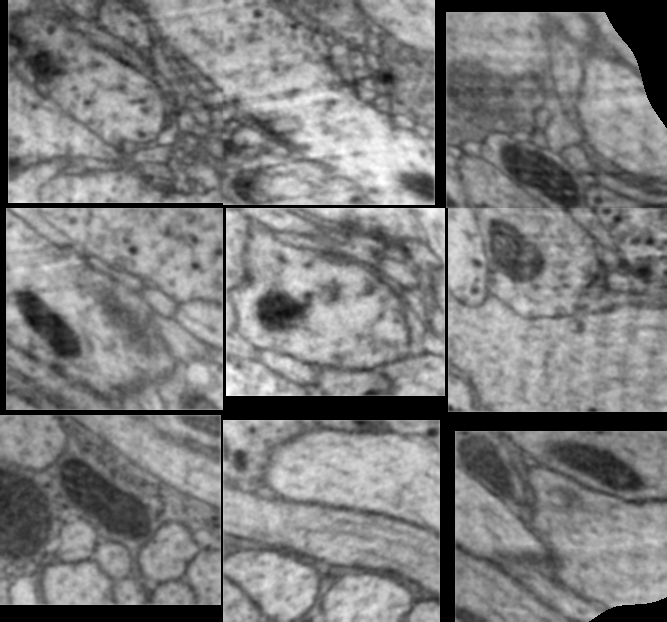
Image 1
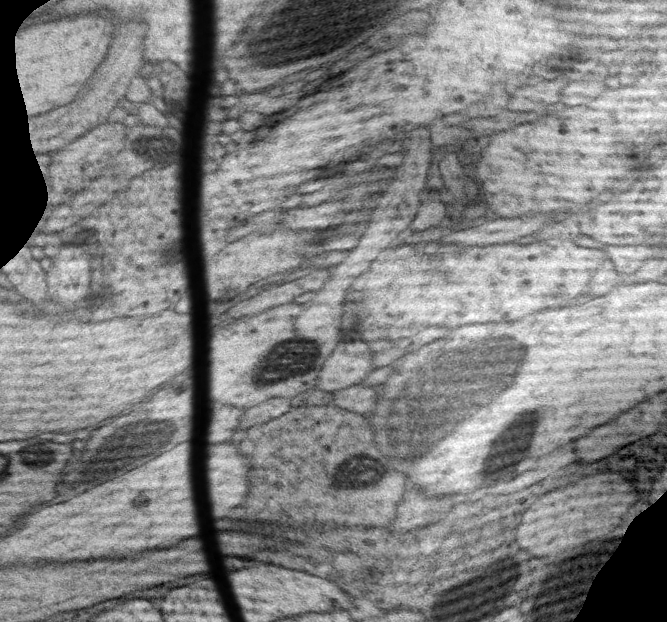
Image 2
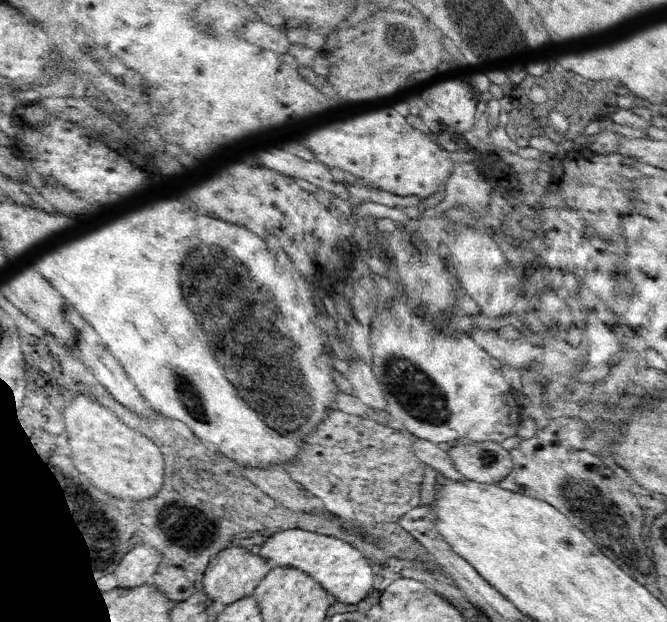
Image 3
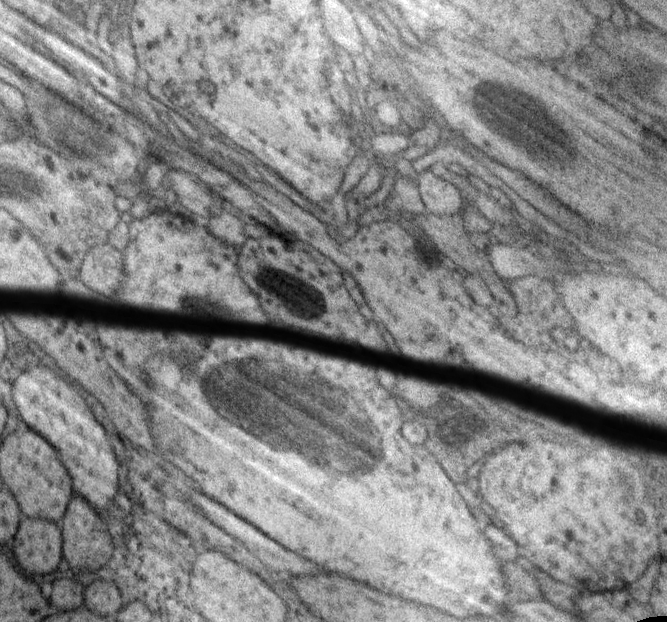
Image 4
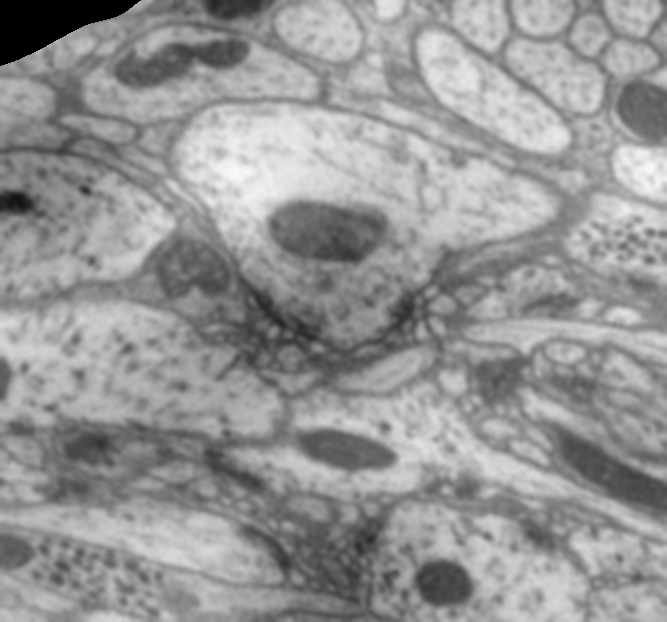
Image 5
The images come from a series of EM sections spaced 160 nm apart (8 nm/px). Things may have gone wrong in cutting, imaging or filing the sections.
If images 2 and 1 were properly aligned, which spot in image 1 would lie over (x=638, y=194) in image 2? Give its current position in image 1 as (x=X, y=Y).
(x=12, y=103)

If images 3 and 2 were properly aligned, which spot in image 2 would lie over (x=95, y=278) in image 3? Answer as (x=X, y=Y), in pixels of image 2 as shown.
(x=607, y=388)

